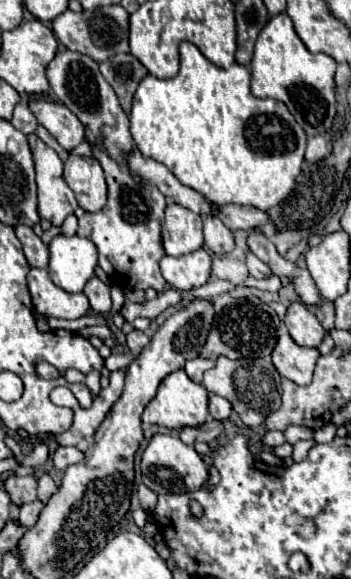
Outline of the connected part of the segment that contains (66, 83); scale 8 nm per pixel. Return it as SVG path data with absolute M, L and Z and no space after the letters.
M61 49L55 61L47 67L47 79L53 95L63 103L85 127L85 141L91 145L93 157L101 163L107 181L107 205L97 213L85 213L79 219L79 237L95 243L99 267L125 289L155 289L161 293L167 287L159 271L159 259L165 255L161 243L161 221L166 199L163 193L133 175L127 167L127 155L133 151L129 133L129 117L121 109L111 85L103 79L99 65L81 53Z

